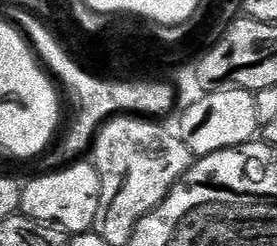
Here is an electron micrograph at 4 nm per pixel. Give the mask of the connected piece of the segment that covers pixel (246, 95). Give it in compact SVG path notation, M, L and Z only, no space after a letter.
M224 89L212 91L201 96L182 115L180 134L184 145L196 157L220 153L224 149L239 147L251 142L259 134L256 119L256 101L253 91L244 89Z

